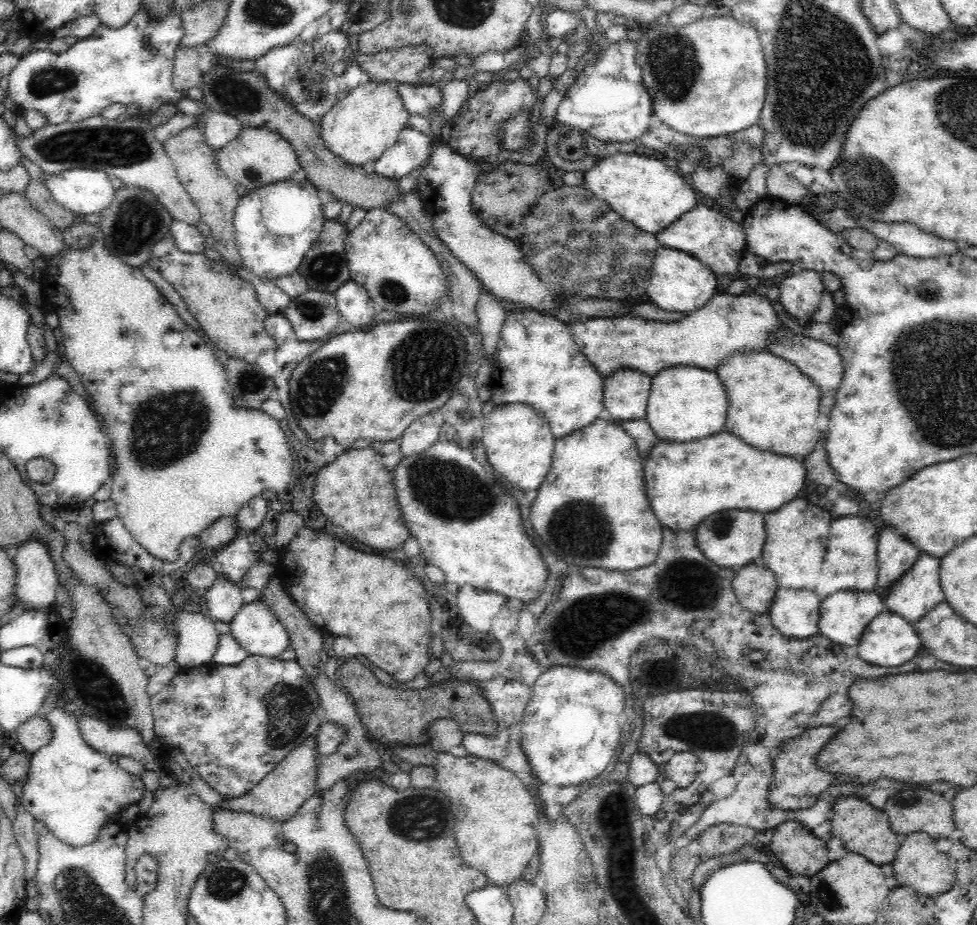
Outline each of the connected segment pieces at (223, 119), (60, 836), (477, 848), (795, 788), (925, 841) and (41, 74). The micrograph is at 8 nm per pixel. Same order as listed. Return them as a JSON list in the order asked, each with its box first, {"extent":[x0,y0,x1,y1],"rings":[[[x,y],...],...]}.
[{"extent":[203,112,242,149],"rings":[[[208,112],[204,122],[206,130],[203,136],[213,149],[220,148],[235,139],[242,130],[240,122],[226,113]]]},{"extent":[20,686,147,849],"rings":[[[56,686],[44,699],[40,714],[52,725],[52,742],[31,753],[29,771],[20,801],[35,820],[42,821],[46,825],[54,838],[66,845],[82,849],[84,845],[93,843],[97,839],[101,828],[112,825],[110,820],[116,813],[122,812],[127,806],[138,805],[147,789],[141,775],[128,773],[116,762],[110,761],[109,755],[96,752],[89,746],[80,732],[79,719],[72,713],[67,714],[64,707],[60,708],[58,700],[60,694]]]},{"extent":[435,753,539,885],"rings":[[[451,753],[436,754],[435,769],[440,790],[448,797],[456,818],[456,842],[460,856],[466,864],[486,874],[489,883],[508,885],[520,879],[522,868],[528,865],[534,850],[539,848],[536,825],[539,812],[532,792],[524,788],[523,782],[512,771],[498,763],[467,755],[455,758]]]},{"extent":[768,726,837,811],"rings":[[[828,726],[808,728],[802,734],[792,739],[786,739],[778,754],[772,758],[772,780],[768,782],[768,809],[780,809],[784,811],[797,811],[810,808],[817,800],[822,790],[826,790],[833,782],[830,773],[820,771],[814,765],[814,756],[820,752],[828,740],[835,736],[837,728]]]},{"extent":[891,832,958,897],"rings":[[[924,832],[903,836],[900,848],[891,863],[899,886],[910,887],[922,897],[940,896],[958,884],[948,854],[936,849],[936,840]]]},{"extent":[7,9,186,126],"rings":[[[141,9],[122,30],[113,30],[112,28],[107,28],[106,26],[100,26],[96,32],[92,33],[92,36],[86,37],[84,39],[78,39],[76,44],[70,48],[70,50],[66,50],[66,52],[62,52],[62,54],[55,54],[50,50],[36,50],[30,52],[30,54],[22,55],[19,57],[20,62],[16,68],[12,69],[12,72],[7,76],[9,78],[9,98],[15,102],[16,108],[19,111],[26,110],[36,110],[43,114],[46,118],[48,126],[60,126],[60,124],[76,124],[76,122],[82,122],[82,120],[88,120],[91,117],[97,116],[106,108],[106,106],[110,106],[110,104],[136,104],[139,109],[139,113],[141,114],[150,114],[158,112],[161,106],[164,105],[176,105],[177,102],[186,95],[186,92],[176,90],[173,85],[172,75],[173,75],[173,63],[175,58],[175,51],[177,50],[179,43],[182,40],[184,34],[183,25],[181,22],[181,16],[176,11],[174,11],[166,20],[162,20],[162,22],[151,22],[149,20],[149,16],[143,12]]]}]

